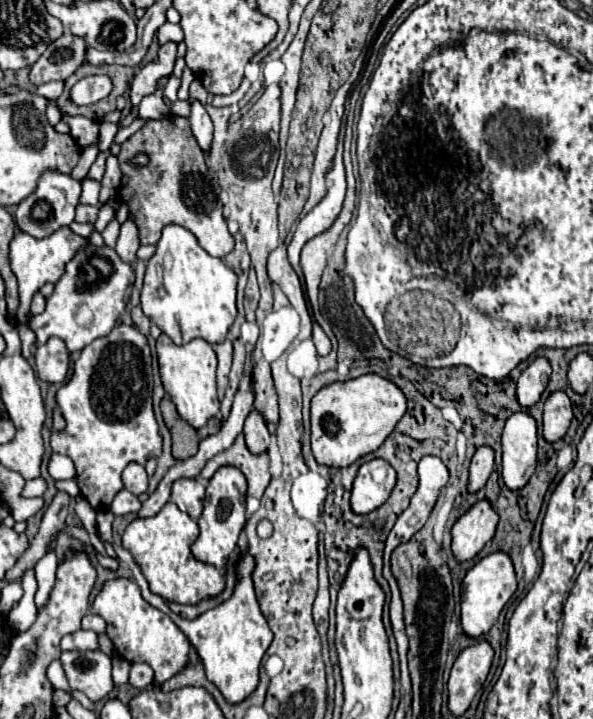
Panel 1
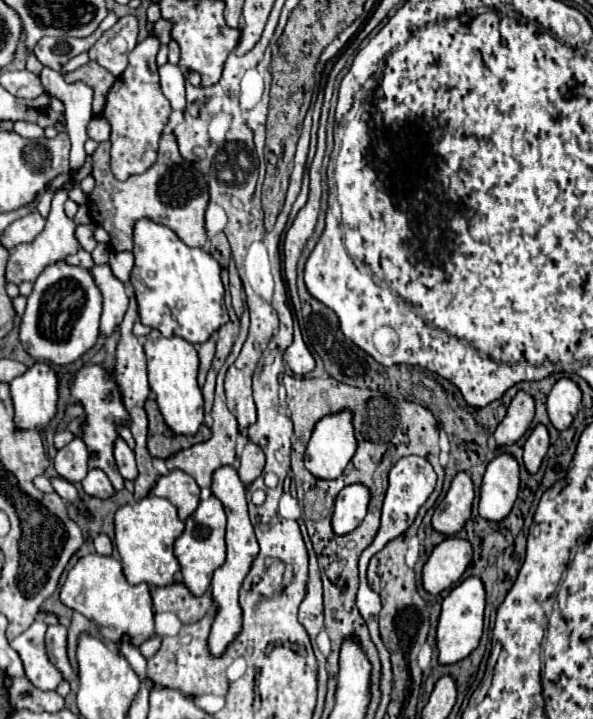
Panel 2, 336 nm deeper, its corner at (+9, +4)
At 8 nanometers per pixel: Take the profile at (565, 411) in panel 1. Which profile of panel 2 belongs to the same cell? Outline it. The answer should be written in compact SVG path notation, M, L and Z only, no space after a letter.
M537 424L533 428L533 432L529 434L527 442L525 442L525 468L535 474L547 454L547 448L549 448L549 432L545 428L545 424Z

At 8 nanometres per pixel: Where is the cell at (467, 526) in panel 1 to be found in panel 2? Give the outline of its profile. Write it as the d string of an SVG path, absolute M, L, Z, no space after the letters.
M449 536L437 544L423 566L423 588L431 594L455 584L473 558L473 546L465 538Z

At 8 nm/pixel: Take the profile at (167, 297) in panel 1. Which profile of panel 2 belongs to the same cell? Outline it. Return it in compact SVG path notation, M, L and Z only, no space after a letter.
M147 218L135 224L135 266L131 272L131 284L139 304L139 318L145 326L159 330L163 336L181 336L191 344L203 344L209 336L229 322L225 304L223 304L223 284L221 284L221 266L219 262L205 252L203 248L189 248L179 240L179 236Z

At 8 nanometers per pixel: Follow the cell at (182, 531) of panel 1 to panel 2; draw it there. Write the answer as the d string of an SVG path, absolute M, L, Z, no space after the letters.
M147 496L135 504L127 504L115 514L115 544L121 554L123 574L129 584L153 584L169 586L175 582L181 566L173 554L173 542L183 532L183 522L177 516L177 508L157 496Z

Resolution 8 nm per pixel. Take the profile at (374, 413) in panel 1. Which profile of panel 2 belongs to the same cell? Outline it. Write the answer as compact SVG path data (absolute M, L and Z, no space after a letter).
M341 410L335 414L327 414L315 424L315 430L305 450L305 468L317 478L325 478L325 480L339 478L347 468L349 460L353 458L355 450L357 450L357 440L355 440L355 428L353 428L353 412Z

